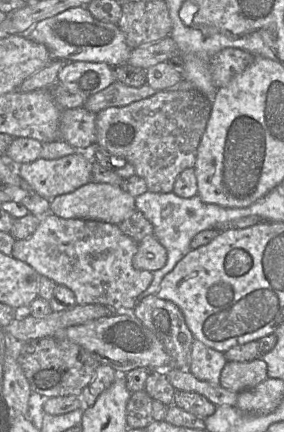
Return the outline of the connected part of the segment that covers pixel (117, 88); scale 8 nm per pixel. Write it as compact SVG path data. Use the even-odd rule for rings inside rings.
M118 81L113 82L105 89L89 96L83 108L97 114L109 107L123 107L133 102L148 98L158 91L151 88L147 83L141 87L131 87Z

